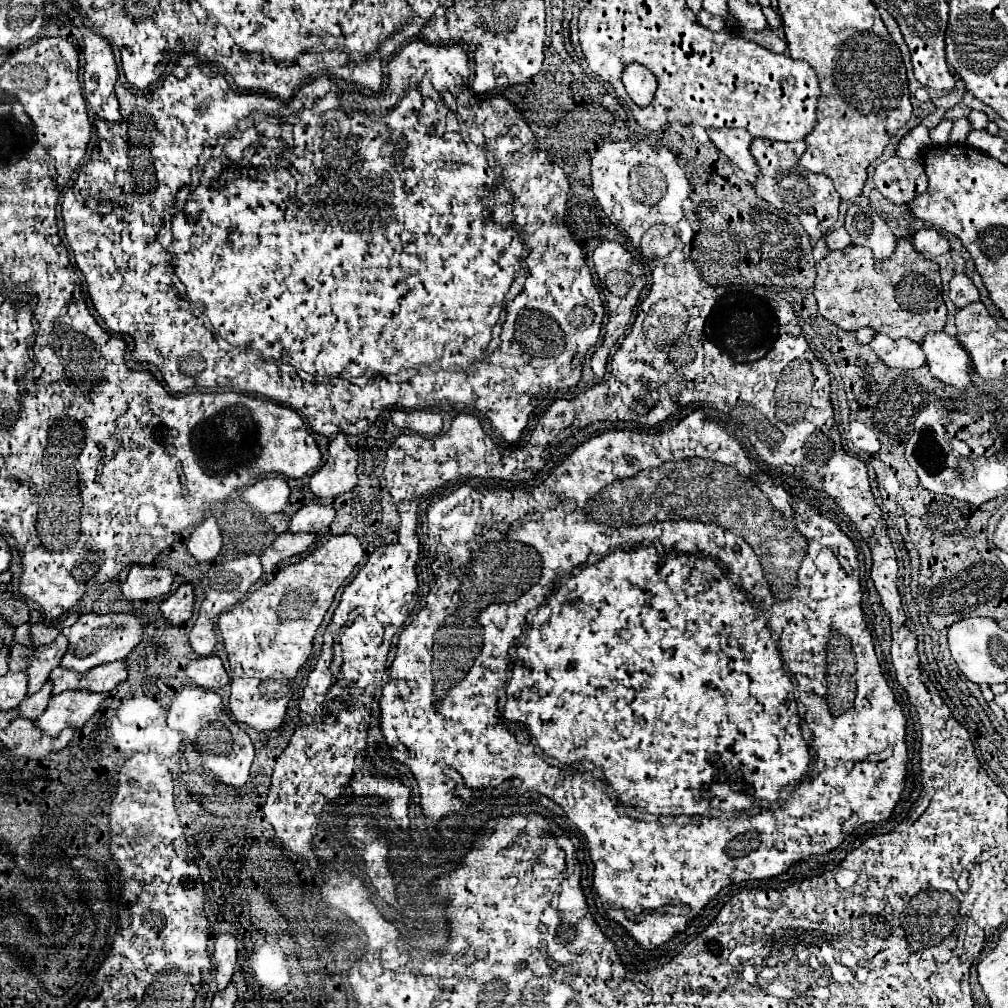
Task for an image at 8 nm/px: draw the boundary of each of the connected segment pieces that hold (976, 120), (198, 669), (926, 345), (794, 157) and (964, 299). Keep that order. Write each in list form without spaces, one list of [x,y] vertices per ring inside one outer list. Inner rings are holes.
[[[972,110],[968,120],[972,124],[972,130],[984,130],[986,124],[988,124],[988,116],[984,112],[978,112],[978,110]]]
[[[218,656],[192,660],[186,668],[186,674],[192,682],[196,682],[202,688],[222,688],[228,684],[228,674]]]
[[[944,330],[928,332],[922,342],[922,350],[926,352],[932,376],[962,390],[970,384],[968,352],[956,336],[948,336]]]
[[[754,138],[750,144],[750,152],[760,168],[760,174],[754,182],[754,192],[774,208],[786,210],[790,214],[802,214],[802,212],[814,214],[820,220],[820,226],[830,230],[838,218],[840,196],[834,190],[830,178],[826,178],[824,174],[810,174],[808,170],[802,170],[802,166],[798,166],[798,156],[802,156],[804,150],[806,150],[804,140],[774,142],[766,138]]]
[[[954,274],[954,278],[950,280],[950,294],[948,296],[956,304],[956,308],[964,308],[966,304],[980,300],[978,288],[972,284],[972,280],[966,274]]]

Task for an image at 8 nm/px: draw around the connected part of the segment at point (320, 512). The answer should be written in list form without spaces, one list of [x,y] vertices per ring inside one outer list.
[[[306,504],[302,506],[292,522],[290,522],[290,532],[320,532],[322,528],[330,526],[334,520],[334,508],[332,506],[322,506],[322,504]]]

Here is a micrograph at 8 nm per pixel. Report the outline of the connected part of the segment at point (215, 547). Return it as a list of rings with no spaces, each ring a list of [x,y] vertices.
[[[206,518],[202,524],[198,524],[188,538],[188,550],[196,560],[208,560],[212,562],[222,548],[222,534],[216,526],[216,518]]]

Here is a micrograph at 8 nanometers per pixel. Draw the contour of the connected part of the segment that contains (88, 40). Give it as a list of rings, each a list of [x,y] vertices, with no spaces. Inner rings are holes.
[[[84,32],[84,56],[90,58],[90,72],[84,64],[84,98],[92,106],[98,118],[118,122],[120,110],[114,94],[114,84],[118,78],[116,60],[110,42],[98,32]]]

